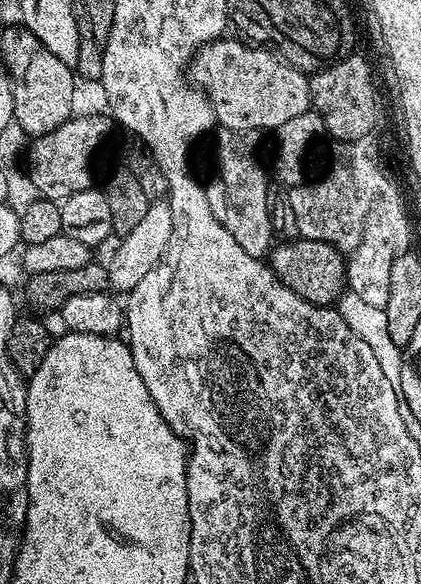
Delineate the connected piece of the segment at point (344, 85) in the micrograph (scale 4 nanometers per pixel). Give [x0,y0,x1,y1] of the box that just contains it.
[309,54,377,142]

